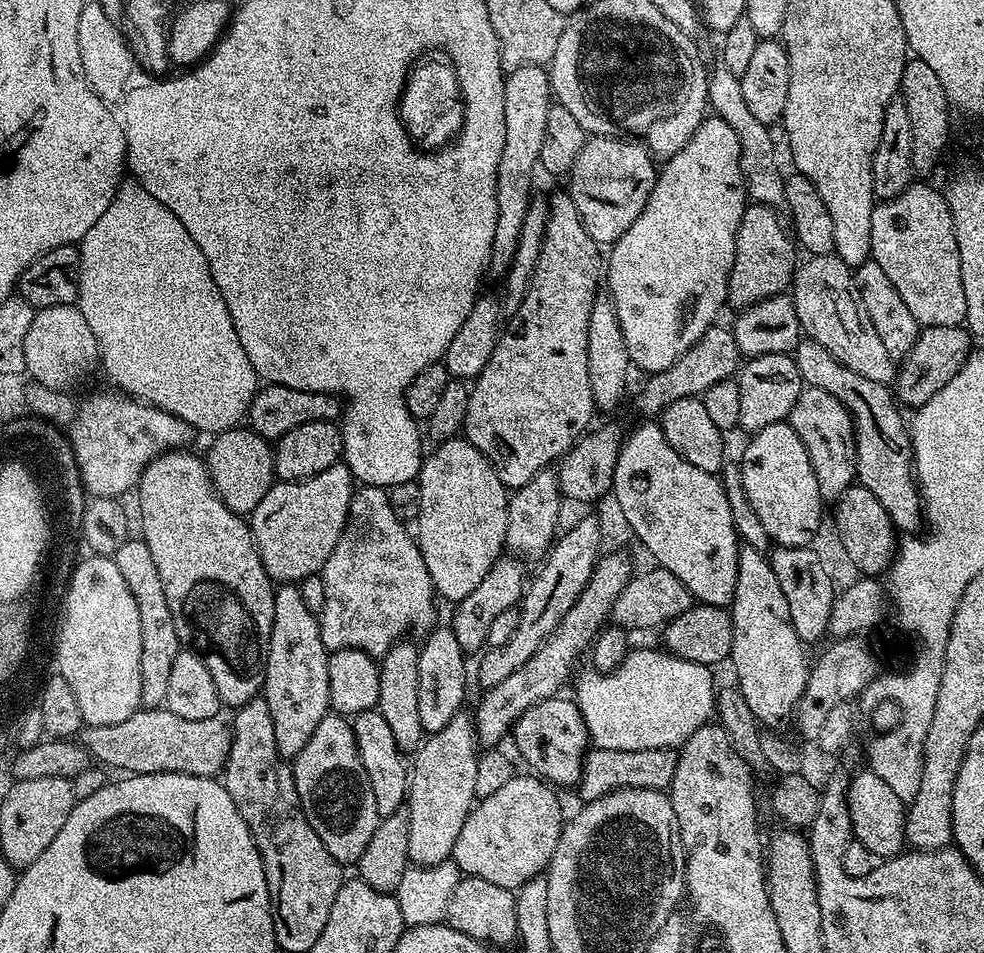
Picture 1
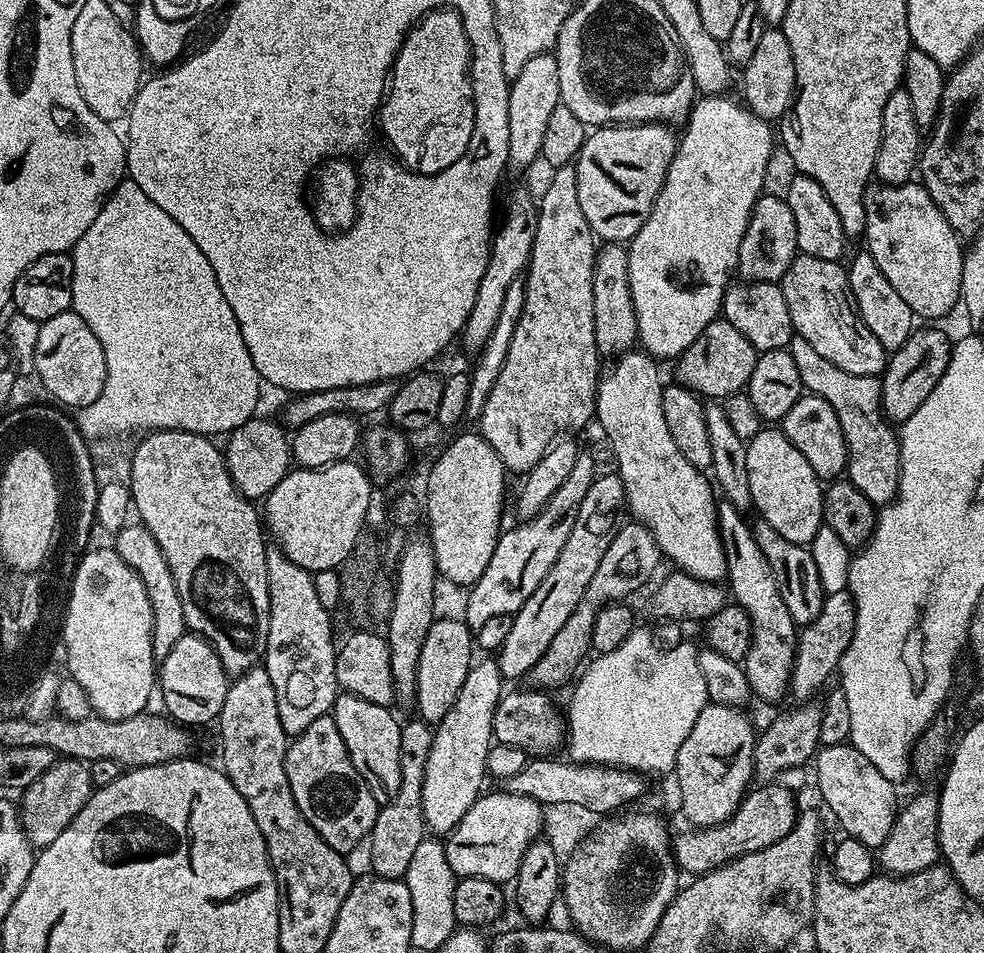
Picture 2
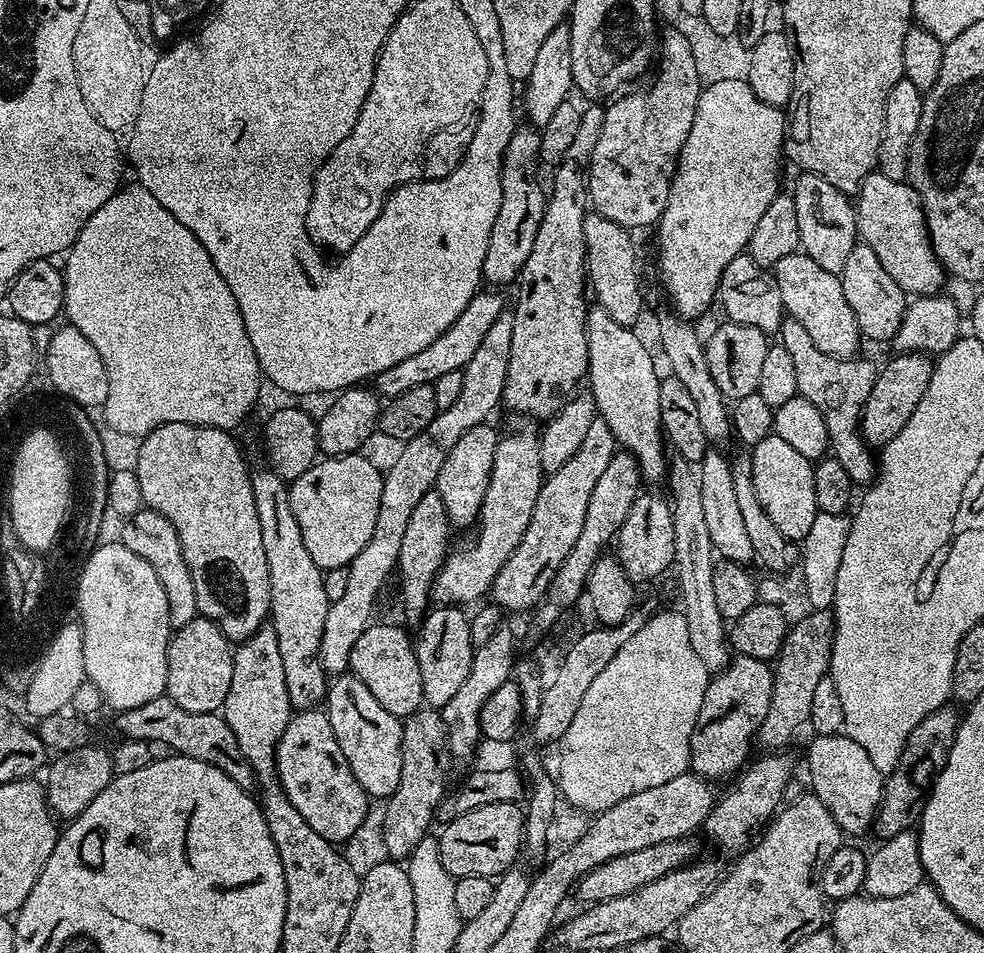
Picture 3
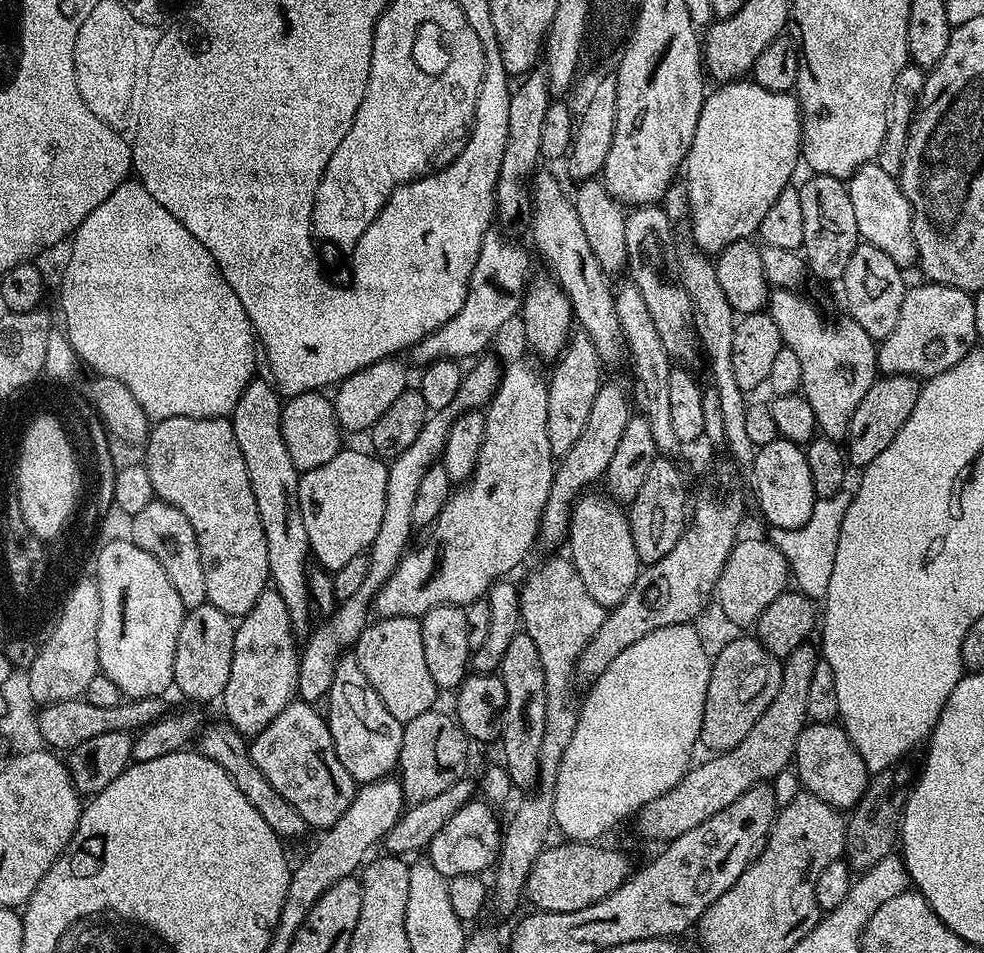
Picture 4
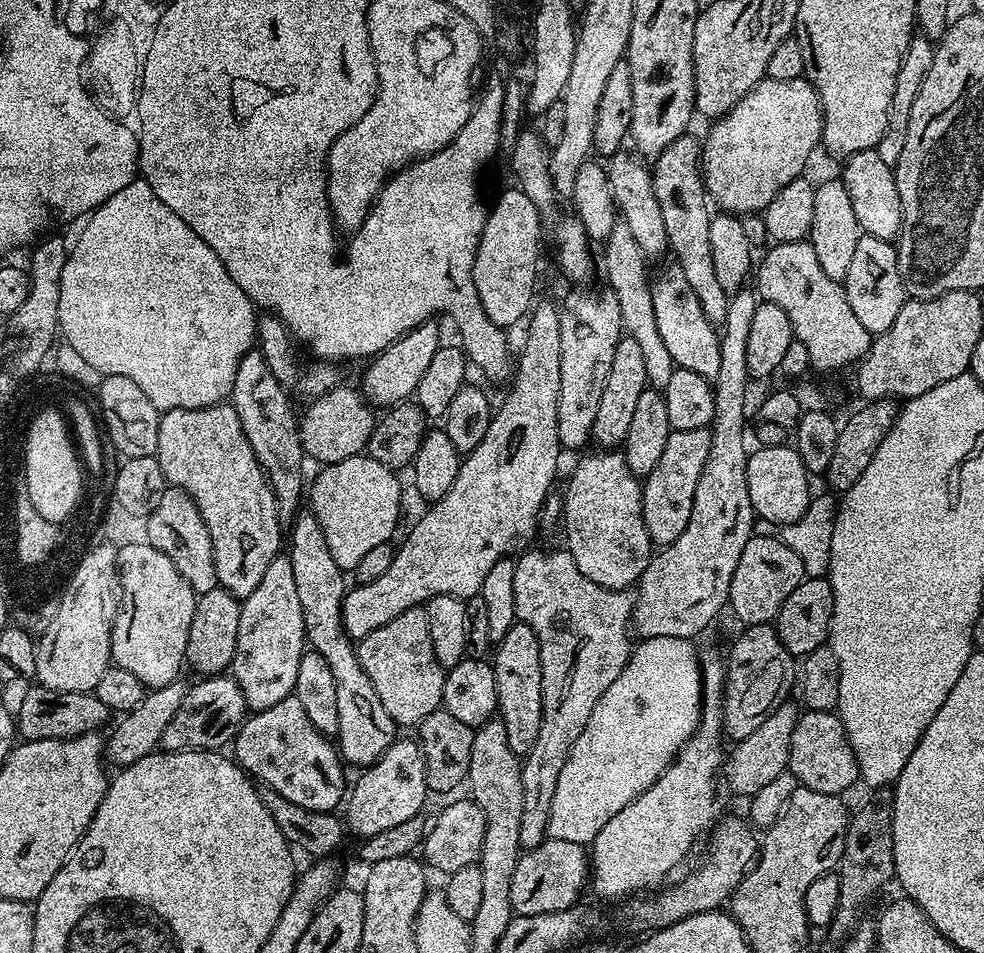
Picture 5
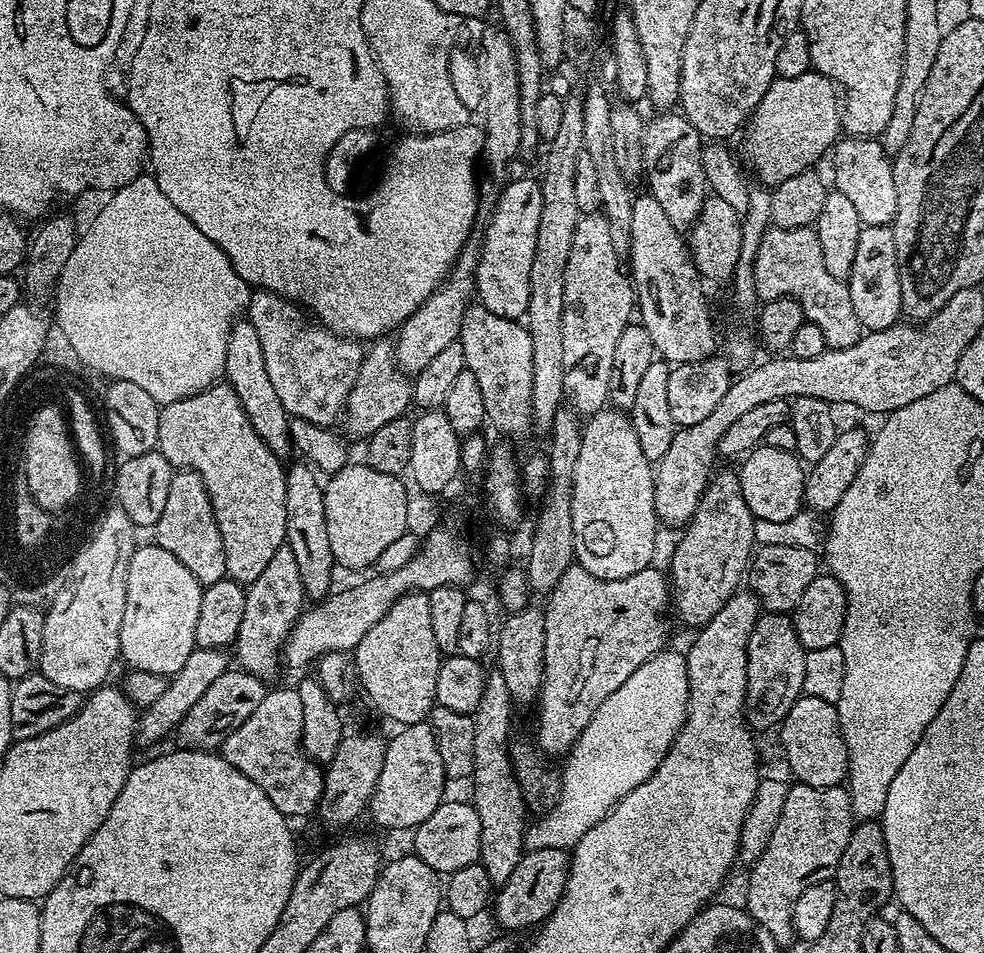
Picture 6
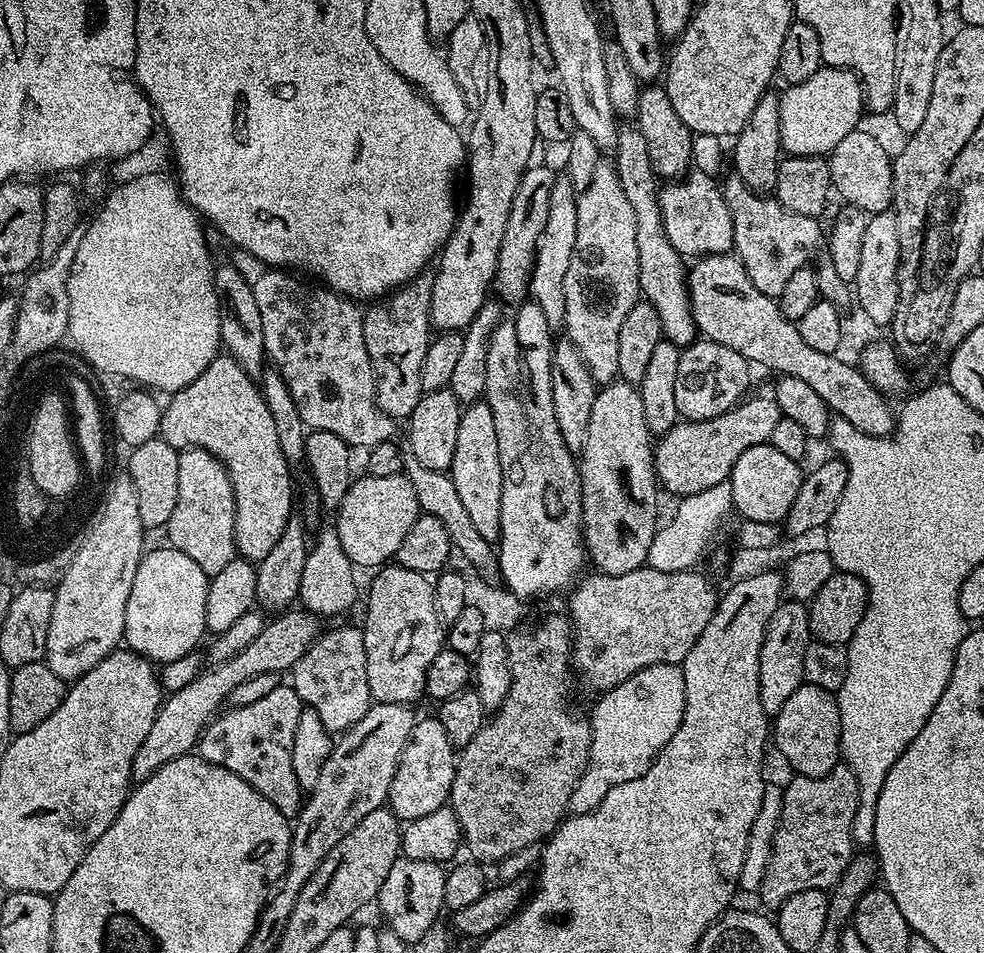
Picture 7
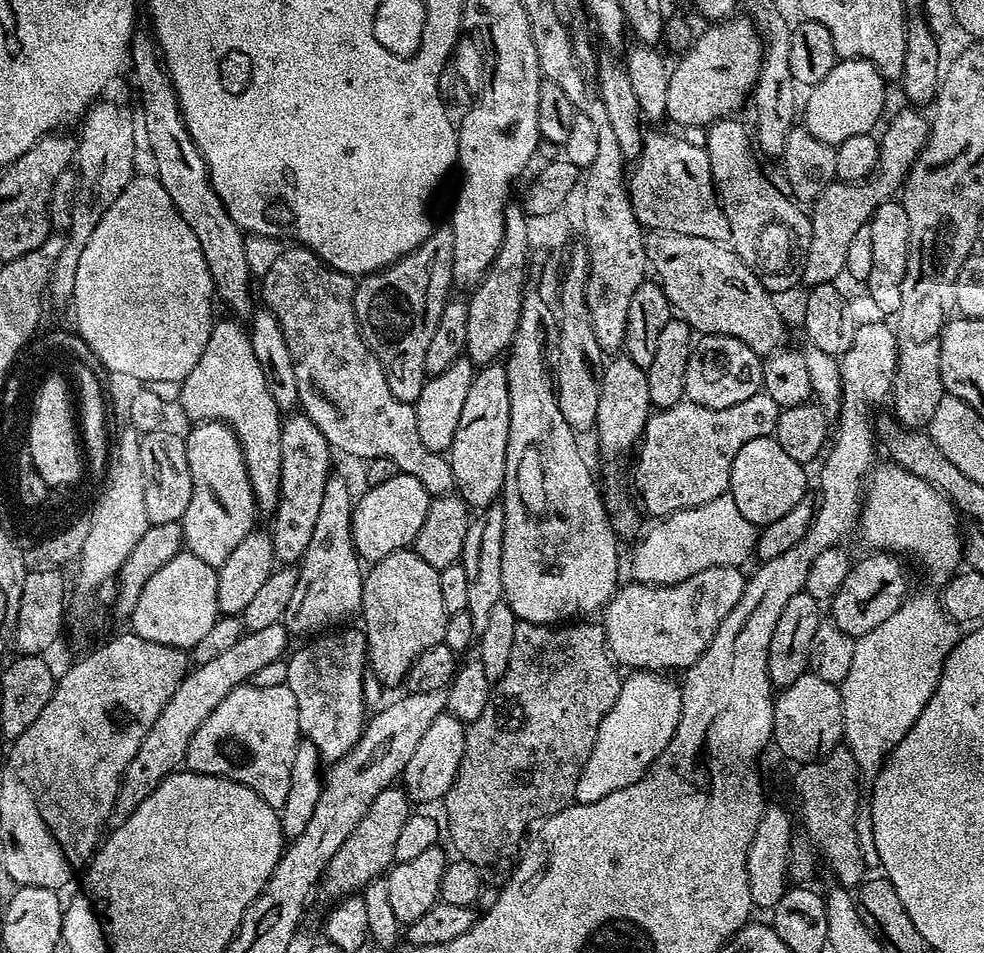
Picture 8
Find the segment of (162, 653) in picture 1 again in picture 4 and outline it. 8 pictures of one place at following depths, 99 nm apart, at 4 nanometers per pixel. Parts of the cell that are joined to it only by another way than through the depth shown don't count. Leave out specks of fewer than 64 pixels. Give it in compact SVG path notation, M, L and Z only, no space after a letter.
M153 499L150 506L138 510L138 514L130 517L132 543L154 554L158 562L162 562L162 570L166 570L166 578L174 582L174 590L178 590L178 598L182 598L185 609L202 606L208 599L206 594L206 577L202 570L202 558L198 554L198 542L194 534L194 526L186 519L186 514L178 510L178 506L170 506L164 500Z

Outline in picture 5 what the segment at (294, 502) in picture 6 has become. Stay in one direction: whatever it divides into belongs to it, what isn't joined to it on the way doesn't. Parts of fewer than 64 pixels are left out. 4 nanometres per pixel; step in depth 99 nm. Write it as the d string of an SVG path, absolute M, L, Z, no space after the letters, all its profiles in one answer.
M301 510L290 521L290 528L292 528L292 537L289 540L287 537L286 554L290 558L290 566L294 566L294 583L298 590L298 599L302 601L306 640L317 654L326 658L326 662L330 662L330 674L334 674L334 690L338 693L338 730L335 735L338 751L349 765L352 763L367 766L398 739L398 726L392 721L390 714L386 714L386 706L382 706L382 698L378 698L370 678L366 678L362 670L360 659L356 657L356 644L344 631L342 606L346 591L346 583L344 584L346 572L338 566L338 562L334 562L334 557L330 554L330 546L326 546L326 537L322 534L322 526L318 526L318 518L311 510Z

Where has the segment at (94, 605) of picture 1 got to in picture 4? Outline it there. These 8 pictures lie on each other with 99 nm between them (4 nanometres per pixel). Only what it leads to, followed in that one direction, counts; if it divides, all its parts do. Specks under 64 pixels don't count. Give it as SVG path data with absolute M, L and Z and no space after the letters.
M128 538L110 541L97 554L94 579L101 610L97 636L102 675L110 678L125 697L133 700L164 696L167 688L171 689L174 684L174 650L178 646L178 630L182 630L186 615L182 598L178 598L178 590L174 590L174 582L166 578L166 570L162 570L162 562L158 562L154 554L142 550Z

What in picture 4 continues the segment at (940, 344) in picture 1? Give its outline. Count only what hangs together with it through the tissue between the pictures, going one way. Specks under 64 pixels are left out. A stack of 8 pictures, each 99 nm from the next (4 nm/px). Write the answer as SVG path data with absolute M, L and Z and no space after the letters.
M881 375L866 390L862 402L858 402L858 410L854 410L854 418L850 418L850 430L846 437L846 460L849 465L863 470L890 442L894 442L894 434L906 426L906 418L914 410L914 402L918 402L922 384L915 376Z

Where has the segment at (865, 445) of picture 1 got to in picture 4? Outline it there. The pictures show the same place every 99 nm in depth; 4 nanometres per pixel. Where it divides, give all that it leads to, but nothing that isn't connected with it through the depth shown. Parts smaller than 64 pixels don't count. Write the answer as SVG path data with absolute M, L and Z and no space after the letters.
M777 287L768 297L766 311L778 322L781 345L798 354L802 365L802 394L810 402L810 410L814 410L819 435L843 441L850 430L850 418L858 410L858 402L862 402L866 390L878 379L877 341L851 318L827 320L816 309L814 301L791 287Z

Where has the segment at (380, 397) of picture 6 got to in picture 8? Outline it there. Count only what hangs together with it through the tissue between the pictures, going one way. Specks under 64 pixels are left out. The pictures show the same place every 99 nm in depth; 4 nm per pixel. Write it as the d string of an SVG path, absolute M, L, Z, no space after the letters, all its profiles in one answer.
M433 227L426 242L419 244L410 254L396 260L381 272L371 272L356 285L354 314L358 318L360 333L375 356L383 361L390 394L402 402L415 405L426 379L426 346L434 335L434 326L442 318L444 305L450 299L448 291L454 288L454 234L451 227Z

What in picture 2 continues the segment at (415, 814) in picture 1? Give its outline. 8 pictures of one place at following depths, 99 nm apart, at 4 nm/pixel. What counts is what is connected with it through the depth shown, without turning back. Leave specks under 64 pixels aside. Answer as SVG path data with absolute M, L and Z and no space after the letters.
M480 659L473 663L472 669L466 674L466 682L462 682L462 690L458 690L458 698L454 698L454 706L450 706L446 718L435 725L430 758L424 767L422 814L427 831L440 838L447 837L458 826L458 822L462 822L462 814L474 806L476 797L481 795L485 787L487 752L494 743L494 710L505 691L506 681L495 659Z

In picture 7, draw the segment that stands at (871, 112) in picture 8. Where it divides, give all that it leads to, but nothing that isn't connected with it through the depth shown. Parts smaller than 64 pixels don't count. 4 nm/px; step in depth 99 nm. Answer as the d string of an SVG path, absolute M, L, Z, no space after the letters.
M821 66L806 82L798 82L785 87L780 96L780 146L788 156L827 157L846 138L846 134L861 127L860 115L865 115L864 90L859 76L848 68L829 68Z

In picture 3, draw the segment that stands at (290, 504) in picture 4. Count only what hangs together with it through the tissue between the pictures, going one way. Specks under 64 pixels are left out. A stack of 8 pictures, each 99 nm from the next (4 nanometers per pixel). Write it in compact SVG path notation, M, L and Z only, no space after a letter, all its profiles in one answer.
M263 466L251 473L254 490L254 506L258 510L258 526L262 526L262 546L266 550L266 566L270 570L270 626L278 634L278 654L282 656L282 670L286 672L286 690L290 694L293 709L312 710L325 699L329 681L324 674L320 661L322 646L322 626L326 626L327 600L324 572L310 558L306 546L302 543L302 532L298 530L298 520L290 510L288 484L271 467Z

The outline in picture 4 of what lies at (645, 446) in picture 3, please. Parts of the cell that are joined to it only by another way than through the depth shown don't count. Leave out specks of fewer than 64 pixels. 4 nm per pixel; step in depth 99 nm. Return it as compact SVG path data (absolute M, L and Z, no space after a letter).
M540 170L532 178L532 240L536 243L538 251L544 255L544 260L549 268L554 272L554 279L560 285L561 290L570 298L570 306L574 313L574 320L577 325L587 333L594 342L594 350L598 350L601 361L605 365L616 364L626 356L626 343L622 326L618 322L618 306L616 305L616 293L614 284L611 284L609 273L604 271L602 266L598 266L598 258L594 258L594 250L590 250L590 241L586 238L586 233L582 230L582 222L578 219L573 197L564 193L564 188L551 176L550 173Z

